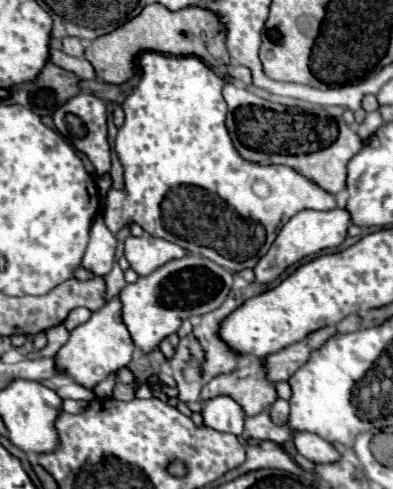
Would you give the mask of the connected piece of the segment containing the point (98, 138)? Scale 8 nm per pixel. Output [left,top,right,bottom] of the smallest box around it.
[54,94,110,176]

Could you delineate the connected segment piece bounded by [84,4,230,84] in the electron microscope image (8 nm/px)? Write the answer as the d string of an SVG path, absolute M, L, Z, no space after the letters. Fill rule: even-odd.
M150 4L124 26L96 38L86 48L84 56L94 66L96 76L100 80L108 84L124 84L134 74L132 70L134 58L140 52L148 52L148 50L160 54L174 54L174 56L198 56L210 68L224 68L230 64L230 56L224 44L224 34L226 34L224 26L208 10L184 8L178 12L170 12L162 4ZM202 26L204 26L204 36L202 36Z

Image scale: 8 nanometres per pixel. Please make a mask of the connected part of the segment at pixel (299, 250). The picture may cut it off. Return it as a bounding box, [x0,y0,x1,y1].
[254,208,350,282]

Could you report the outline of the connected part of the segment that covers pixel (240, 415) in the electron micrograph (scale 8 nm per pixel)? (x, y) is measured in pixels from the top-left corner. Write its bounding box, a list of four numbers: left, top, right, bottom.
[202,396,246,436]

